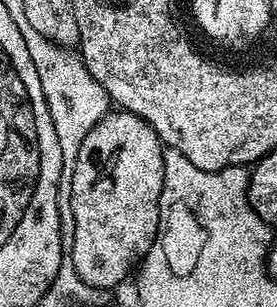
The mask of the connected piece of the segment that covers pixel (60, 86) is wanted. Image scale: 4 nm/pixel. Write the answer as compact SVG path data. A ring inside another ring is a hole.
M26 27L24 31L28 53L32 57L32 65L36 65L36 73L40 77L40 89L44 93L44 101L48 105L48 113L52 117L52 125L56 129L56 141L60 141L60 181L56 193L56 205L60 213L60 233L64 237L74 234L74 218L72 217L72 173L76 173L76 157L80 153L80 145L84 137L111 110L112 104L106 91L88 73L82 63L81 54L73 50L58 47L48 37L40 37L36 29Z

